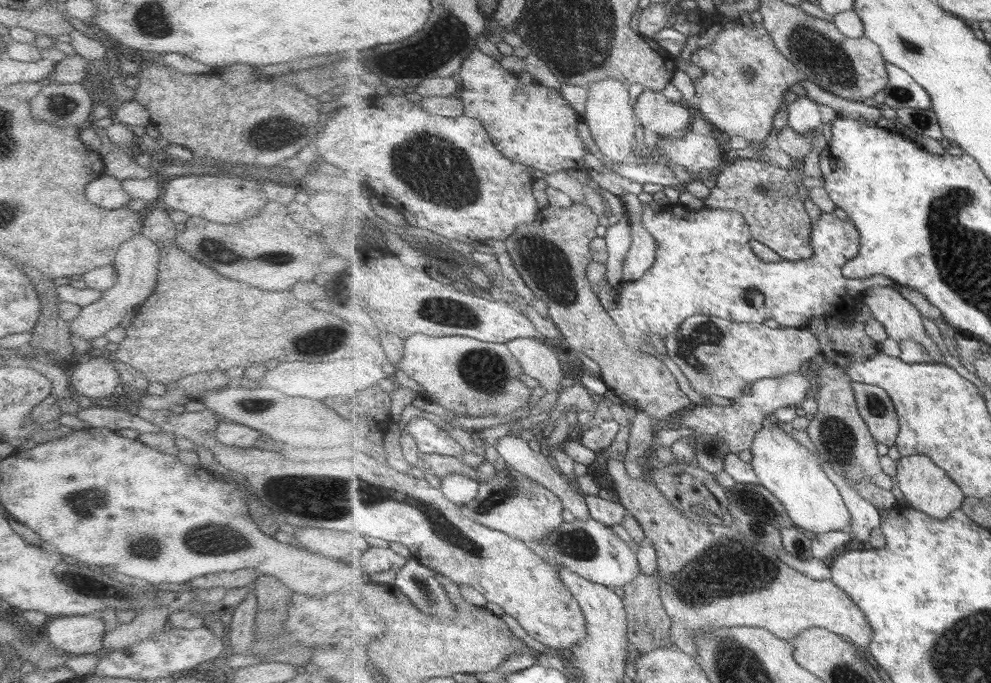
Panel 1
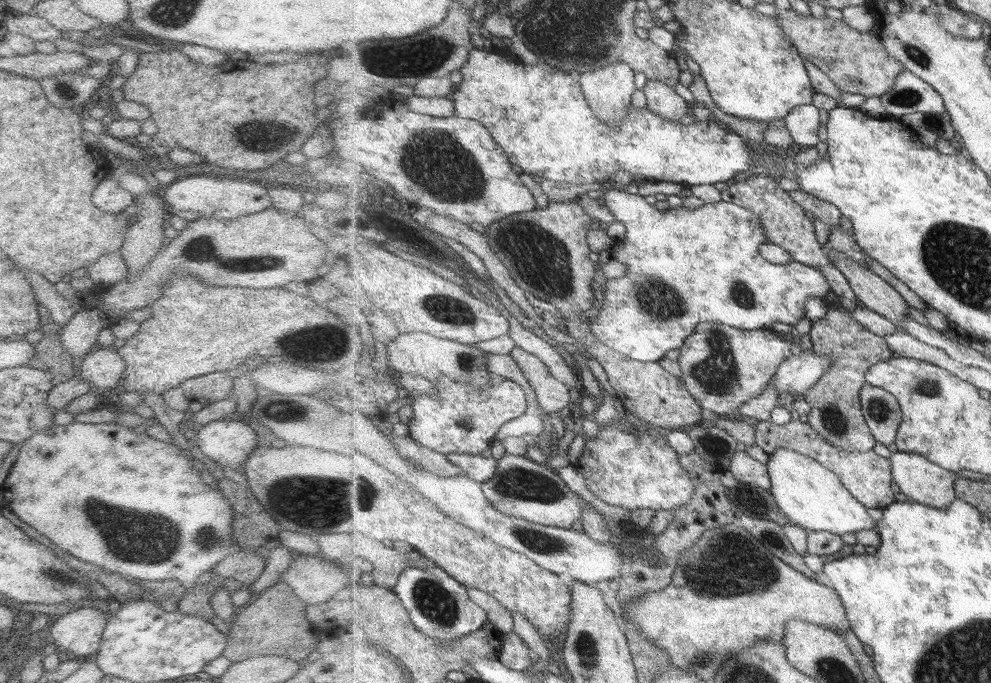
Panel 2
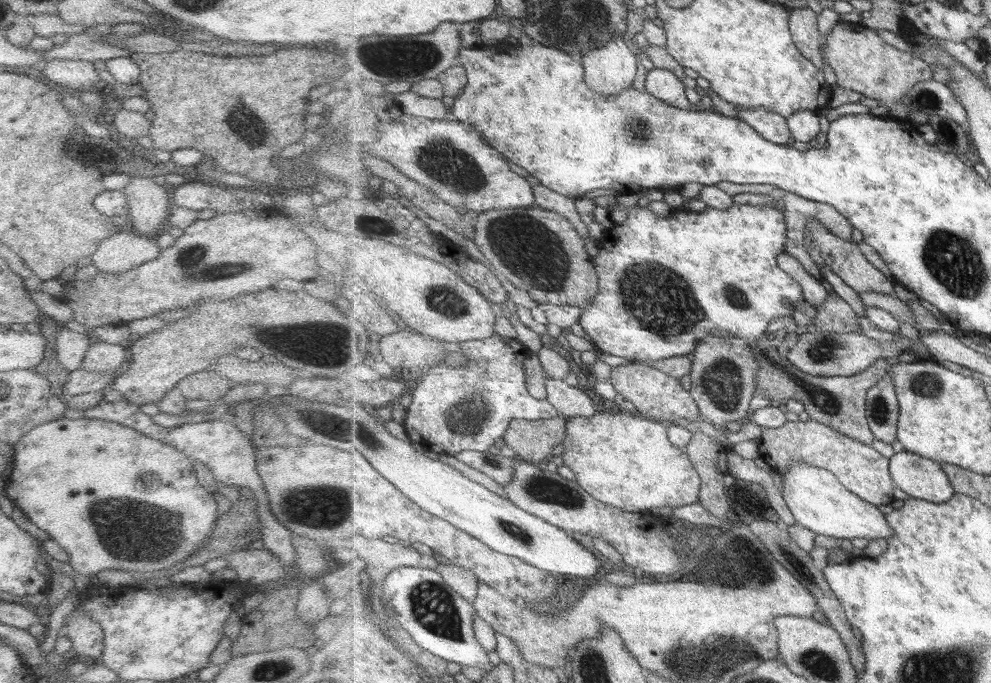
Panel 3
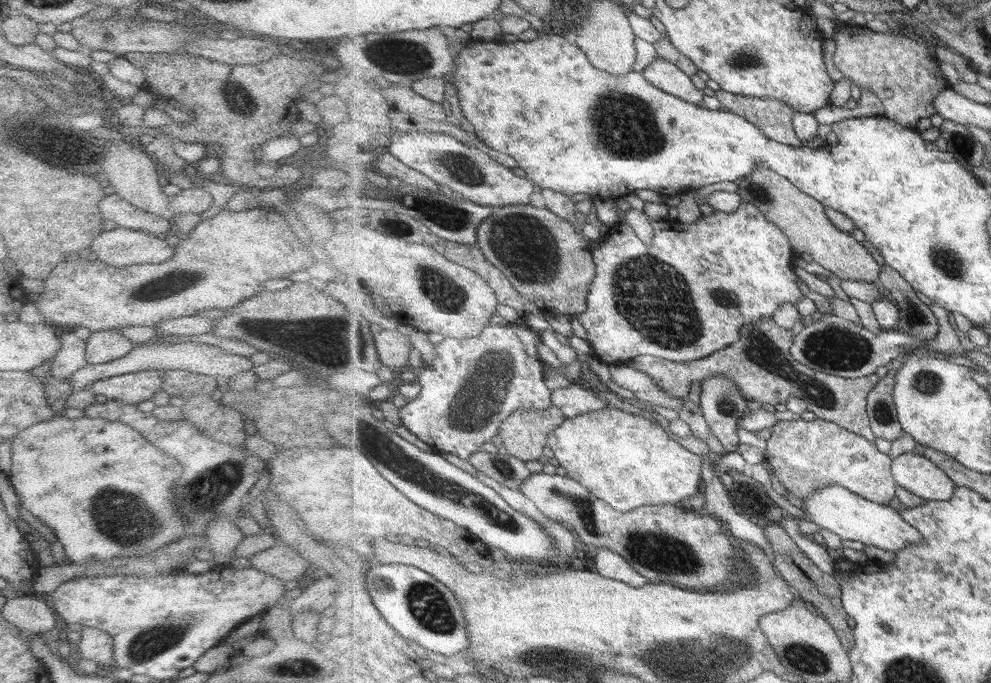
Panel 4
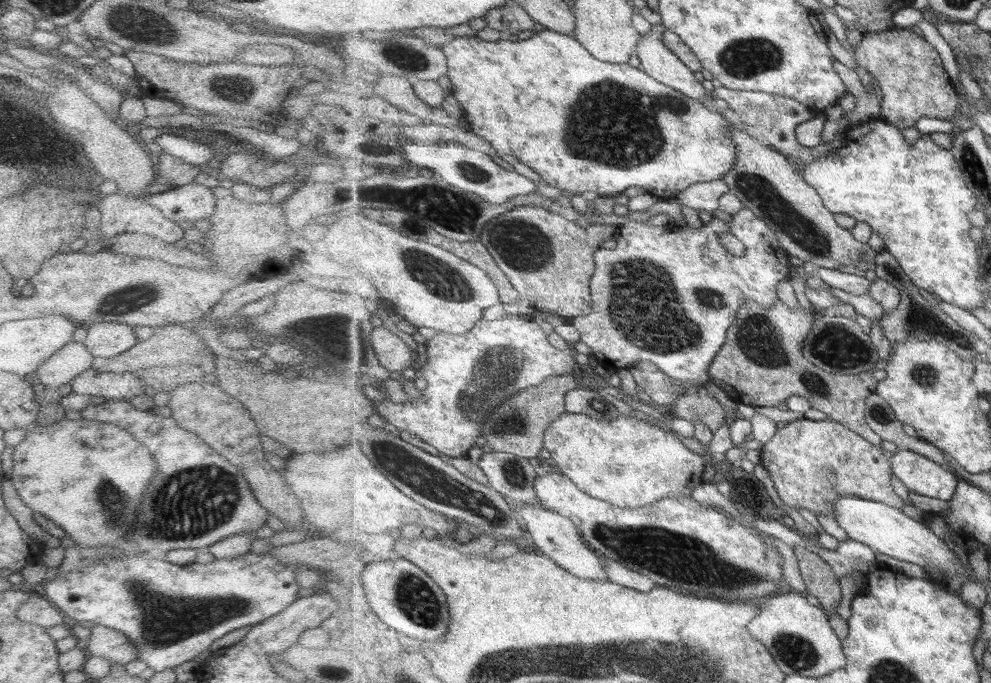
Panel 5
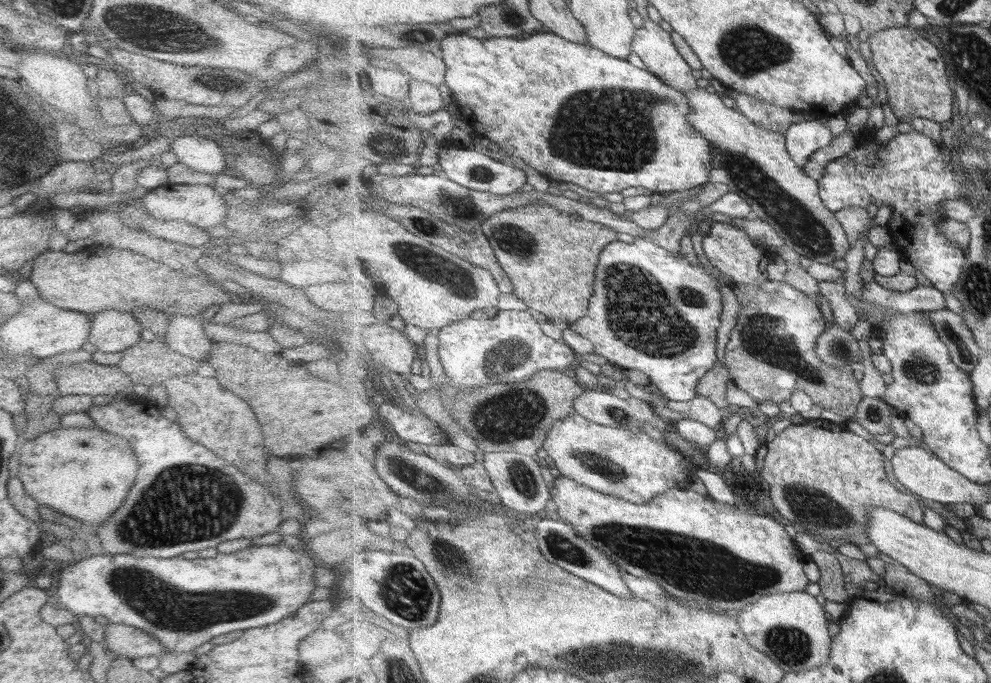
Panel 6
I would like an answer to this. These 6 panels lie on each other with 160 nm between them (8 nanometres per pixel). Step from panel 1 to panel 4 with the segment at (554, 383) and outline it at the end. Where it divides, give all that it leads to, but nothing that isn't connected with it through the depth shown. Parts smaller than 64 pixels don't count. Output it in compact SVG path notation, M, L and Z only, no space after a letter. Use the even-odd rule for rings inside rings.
M572 382L568 387L552 390L552 404L563 411L566 419L607 408L601 394L583 384Z

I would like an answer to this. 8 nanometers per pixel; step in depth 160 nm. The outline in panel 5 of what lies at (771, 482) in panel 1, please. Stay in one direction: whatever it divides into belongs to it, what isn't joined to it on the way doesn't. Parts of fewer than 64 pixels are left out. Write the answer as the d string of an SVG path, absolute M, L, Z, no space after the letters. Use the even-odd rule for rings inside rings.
M841 496L841 500L834 502L834 519L851 540L856 540L870 546L873 551L904 561L926 567L938 569L938 580L953 578L961 582L971 582L973 572L971 568L964 569L961 560L949 549L945 541L937 536L928 526L913 520L903 514L901 509L881 501L863 500L855 496Z

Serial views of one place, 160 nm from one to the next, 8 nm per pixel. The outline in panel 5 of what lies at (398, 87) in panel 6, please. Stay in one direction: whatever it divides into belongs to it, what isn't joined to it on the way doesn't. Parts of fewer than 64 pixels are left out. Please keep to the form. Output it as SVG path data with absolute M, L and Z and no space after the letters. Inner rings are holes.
M385 76L377 82L375 92L377 96L385 98L387 102L393 104L403 111L414 114L421 119L429 120L433 124L460 127L457 119L449 116L442 107L429 106L424 100L417 97L416 90L412 86L412 81L407 78L397 78L397 76Z

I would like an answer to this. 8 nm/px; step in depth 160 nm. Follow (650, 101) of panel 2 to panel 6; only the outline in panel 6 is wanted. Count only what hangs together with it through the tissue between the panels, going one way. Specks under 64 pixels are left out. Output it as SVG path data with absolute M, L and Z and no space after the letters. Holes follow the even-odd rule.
M645 21L644 27L637 29L632 47L648 71L665 84L683 93L698 88L693 69L674 43L674 33L663 30L659 23Z

